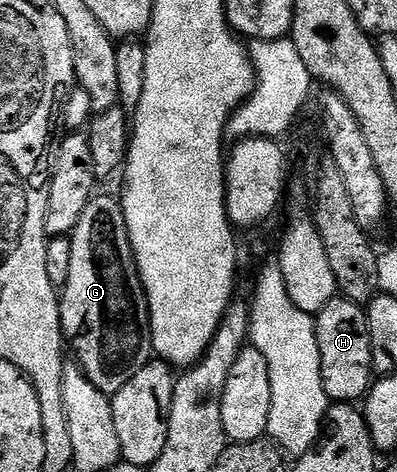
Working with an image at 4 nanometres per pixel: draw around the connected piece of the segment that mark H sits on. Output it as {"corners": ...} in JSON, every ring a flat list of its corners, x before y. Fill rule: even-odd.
{"corners":[[343,295,333,296,315,314,318,355,322,363,322,387,336,403,356,403,374,384,370,355,370,327,365,306]]}

